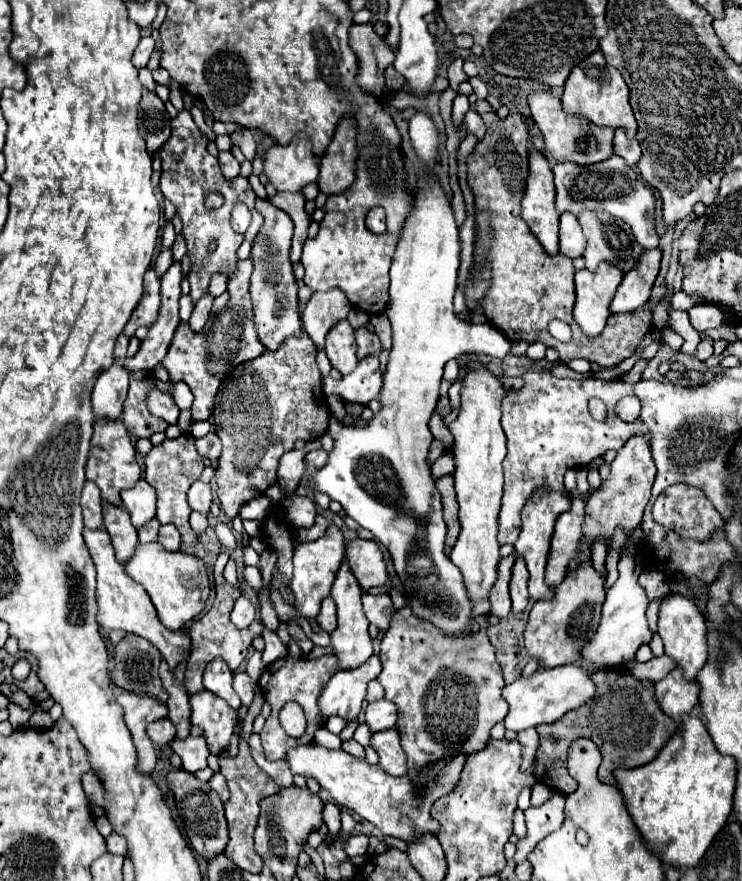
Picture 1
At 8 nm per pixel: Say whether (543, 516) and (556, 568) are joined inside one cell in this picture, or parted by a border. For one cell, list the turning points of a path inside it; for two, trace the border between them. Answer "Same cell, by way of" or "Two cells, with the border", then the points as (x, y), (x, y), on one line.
Two cells, with the border (553, 589), (545, 581), (545, 567), (548, 554), (550, 553), (550, 540), (554, 533), (556, 518), (570, 510), (574, 495)

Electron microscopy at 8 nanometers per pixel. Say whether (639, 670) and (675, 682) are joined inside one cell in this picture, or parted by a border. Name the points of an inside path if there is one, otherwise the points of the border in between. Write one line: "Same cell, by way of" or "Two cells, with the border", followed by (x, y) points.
Two cells, with the border (655, 683), (662, 680), (662, 678), (665, 678), (674, 668), (677, 667)

